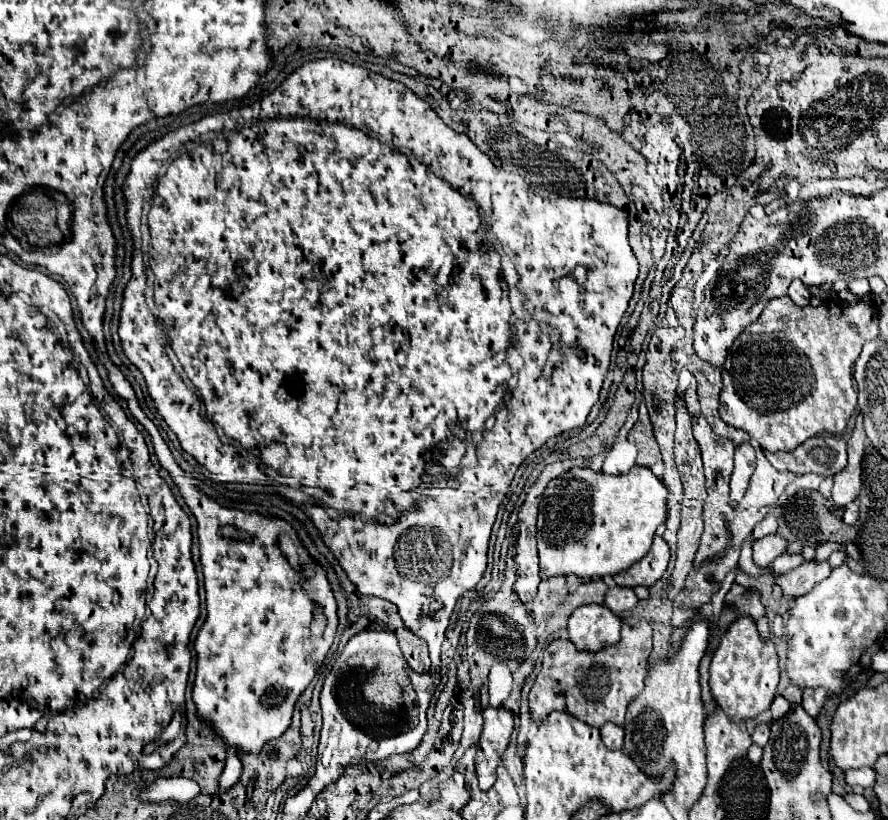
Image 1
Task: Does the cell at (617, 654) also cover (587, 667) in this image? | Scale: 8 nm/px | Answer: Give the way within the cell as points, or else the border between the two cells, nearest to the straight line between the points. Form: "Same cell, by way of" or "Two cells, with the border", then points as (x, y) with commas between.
Same cell, by way of (600, 659)

